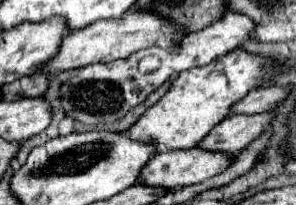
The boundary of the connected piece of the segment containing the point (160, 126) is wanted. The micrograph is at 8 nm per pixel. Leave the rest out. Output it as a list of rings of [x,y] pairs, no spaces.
[[[235,49],[209,65],[183,71],[177,75],[171,89],[151,109],[147,109],[133,127],[127,129],[127,135],[133,141],[151,143],[157,153],[195,147],[221,119],[229,115],[229,107],[235,101],[261,85],[261,77],[273,73],[273,67],[275,65],[259,55]]]

